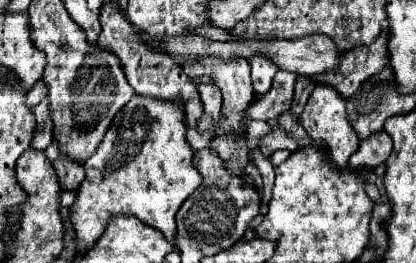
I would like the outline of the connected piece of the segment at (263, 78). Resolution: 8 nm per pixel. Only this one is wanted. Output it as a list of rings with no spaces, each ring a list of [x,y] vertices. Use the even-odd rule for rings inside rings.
[[[252,59],[250,67],[252,67],[252,83],[254,83],[256,95],[268,93],[268,89],[272,87],[272,79],[276,75],[276,67],[264,63],[262,59]]]

